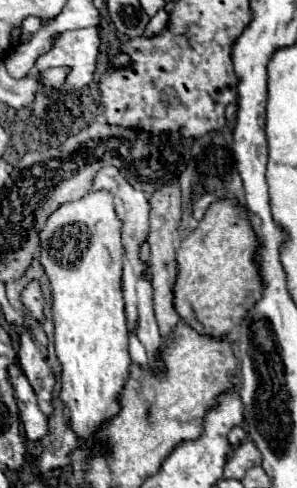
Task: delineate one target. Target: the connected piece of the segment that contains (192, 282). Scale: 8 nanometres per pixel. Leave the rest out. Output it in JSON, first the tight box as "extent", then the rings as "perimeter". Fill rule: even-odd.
{"extent":[176,199,264,337],"perimeter":[[[218,199],[216,203],[212,203],[212,205],[208,207],[204,219],[202,219],[200,225],[196,227],[196,231],[194,231],[192,235],[188,235],[188,237],[182,241],[180,249],[178,249],[180,275],[178,275],[178,279],[176,279],[176,311],[180,311],[180,319],[184,319],[184,321],[186,321],[188,325],[192,325],[196,331],[208,333],[208,335],[216,335],[216,337],[226,335],[226,333],[230,333],[236,325],[240,325],[242,319],[244,319],[244,315],[258,303],[258,299],[260,299],[260,295],[262,295],[262,289],[264,289],[264,283],[262,283],[262,277],[260,277],[260,265],[258,265],[258,261],[256,261],[258,249],[260,249],[260,243],[258,243],[258,237],[256,237],[252,225],[250,225],[250,221],[248,221],[248,209],[242,207],[236,199]]]}

